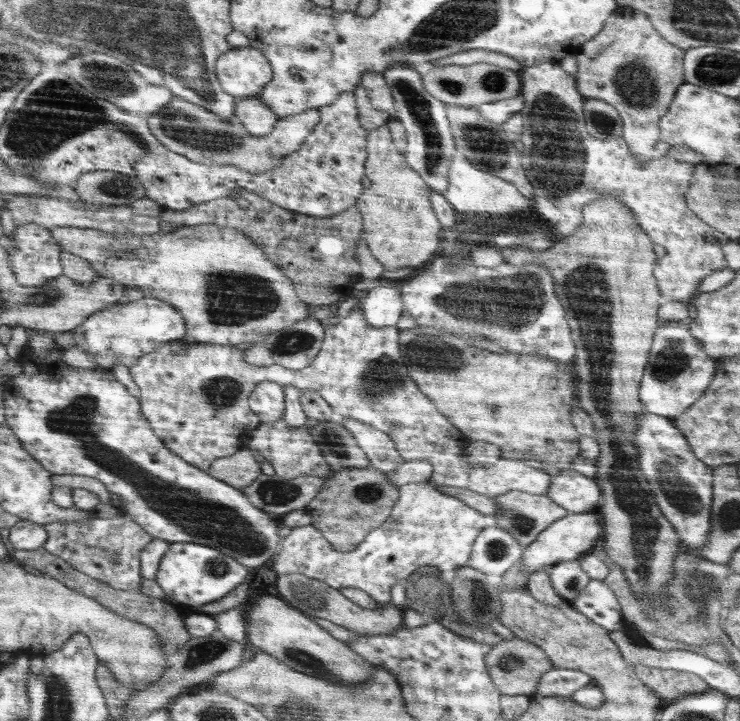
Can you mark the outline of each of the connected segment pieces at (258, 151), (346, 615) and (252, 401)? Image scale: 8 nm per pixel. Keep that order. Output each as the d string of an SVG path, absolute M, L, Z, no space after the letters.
M174 98L170 106L151 116L152 118L148 118L151 133L168 150L181 154L192 162L214 166L231 164L254 174L280 166L281 158L296 152L304 139L312 134L320 119L319 109L310 109L294 116L279 118L270 134L252 136L241 124L234 126L234 122L216 118L216 114L202 110L200 106L180 102L180 98Z
M280 575L277 578L277 584L281 598L291 607L297 608L308 617L325 618L330 622L338 623L348 630L359 632L359 634L370 634L370 636L388 635L391 630L398 631L402 628L403 610L396 608L391 603L384 603L382 608L365 609L345 597L339 589L332 588L325 582L314 580L304 575Z
M270 381L258 383L249 394L248 404L252 412L258 415L260 423L276 422L285 413L285 392L283 391L283 386Z

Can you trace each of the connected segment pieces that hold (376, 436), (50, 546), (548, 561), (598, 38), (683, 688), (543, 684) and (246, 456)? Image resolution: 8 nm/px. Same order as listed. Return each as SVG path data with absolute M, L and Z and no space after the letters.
M339 418L339 421L366 453L372 468L390 473L403 463L404 460L395 447L395 442L386 433L365 425L364 422L356 422L352 418Z
M116 515L112 518L92 517L87 521L62 521L43 525L49 537L43 544L44 550L63 558L75 570L105 582L118 590L141 592L140 552L152 542L148 534L129 515Z
M592 510L583 513L569 513L564 518L555 520L546 530L543 530L534 542L522 549L522 572L529 576L538 570L550 569L562 561L575 561L580 556L595 549L603 536L603 528L598 521L598 515Z
M628 8L614 11L604 23L603 29L582 46L577 54L577 92L585 98L598 98L611 104L623 122L622 138L640 162L650 162L655 144L660 141L659 120L668 110L678 88L685 82L683 58L685 51L668 42L655 30L649 16Z
M643 664L634 666L634 672L646 686L657 692L659 698L678 700L710 689L704 679L692 673L650 668Z
M553 667L541 678L535 692L547 697L570 697L574 691L593 683L592 677L582 671Z
M245 447L232 456L214 460L207 473L230 486L242 489L258 478L261 473L260 466L261 463L256 461L254 452Z

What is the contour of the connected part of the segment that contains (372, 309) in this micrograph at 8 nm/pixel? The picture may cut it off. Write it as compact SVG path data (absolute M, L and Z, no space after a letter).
M378 286L360 298L358 308L364 314L365 322L374 328L395 326L404 312L398 287Z

